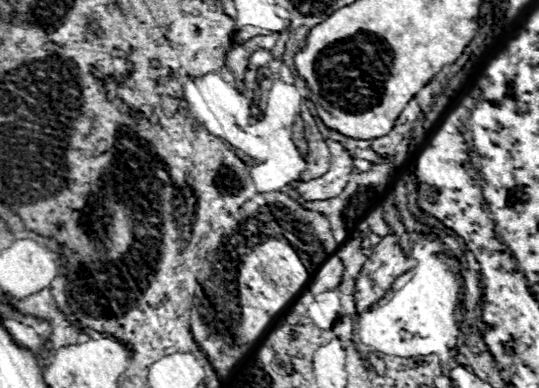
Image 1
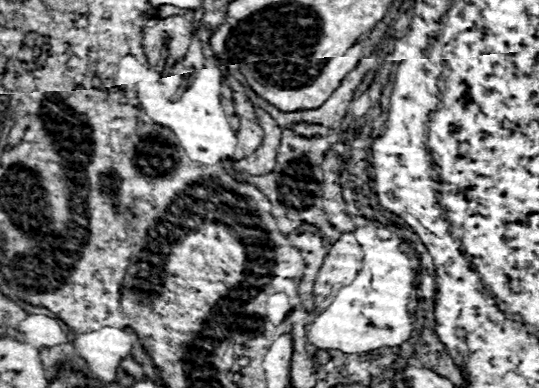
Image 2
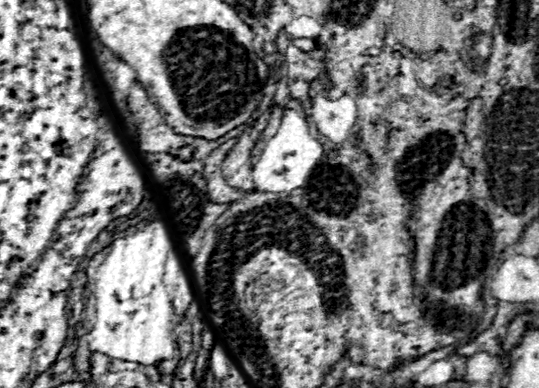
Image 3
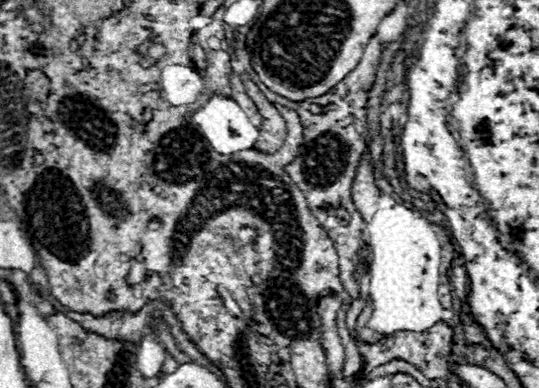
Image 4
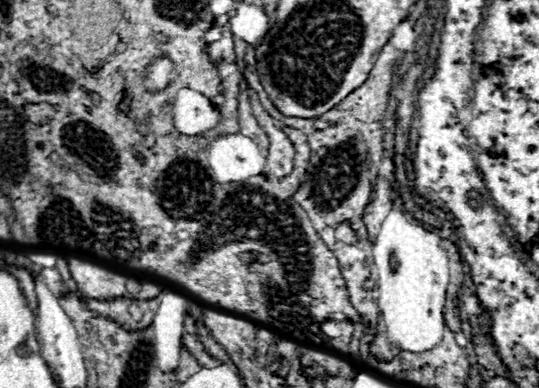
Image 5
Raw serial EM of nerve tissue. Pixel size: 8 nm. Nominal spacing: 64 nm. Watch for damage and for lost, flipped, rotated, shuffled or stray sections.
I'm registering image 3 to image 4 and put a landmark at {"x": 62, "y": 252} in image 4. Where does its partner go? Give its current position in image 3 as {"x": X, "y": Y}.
{"x": 456, "y": 282}

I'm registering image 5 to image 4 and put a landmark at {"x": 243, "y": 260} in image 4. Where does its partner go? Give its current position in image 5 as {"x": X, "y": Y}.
{"x": 251, "y": 289}

